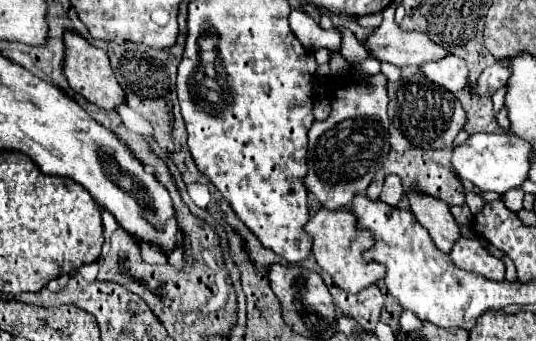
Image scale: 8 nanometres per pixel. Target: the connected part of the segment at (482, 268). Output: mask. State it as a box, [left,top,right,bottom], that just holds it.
[450,238,504,280]

